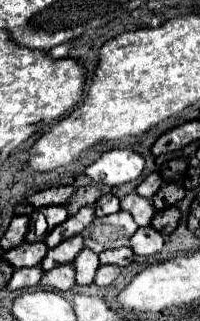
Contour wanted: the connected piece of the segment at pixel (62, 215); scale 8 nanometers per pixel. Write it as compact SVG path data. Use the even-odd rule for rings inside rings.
M44 206L40 208L40 212L46 216L48 220L48 230L52 230L54 226L62 224L66 218L68 218L68 212L66 212L66 206Z

